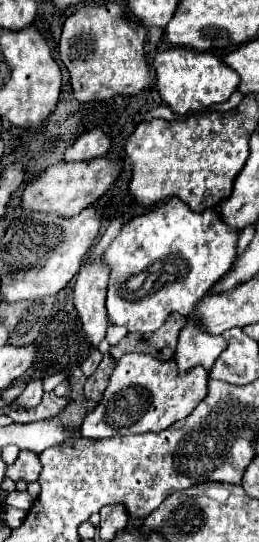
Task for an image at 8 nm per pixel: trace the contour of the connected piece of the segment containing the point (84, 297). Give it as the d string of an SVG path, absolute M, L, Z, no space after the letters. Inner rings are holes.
M95 259L81 267L73 289L75 307L83 321L83 331L95 347L105 339L105 331L109 327L105 311L107 283L109 283L109 267L105 267L103 259Z

